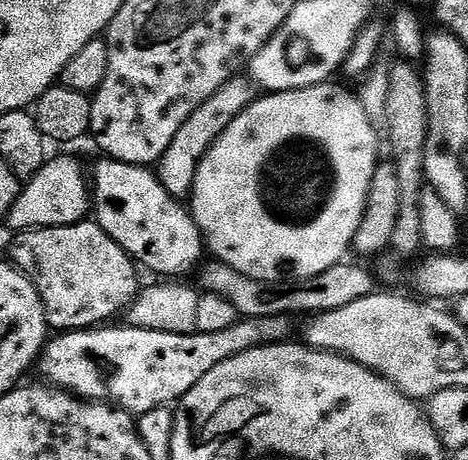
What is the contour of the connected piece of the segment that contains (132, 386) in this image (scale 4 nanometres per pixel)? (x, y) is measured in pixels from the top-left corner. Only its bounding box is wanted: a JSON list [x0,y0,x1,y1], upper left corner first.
[37,315,295,416]

